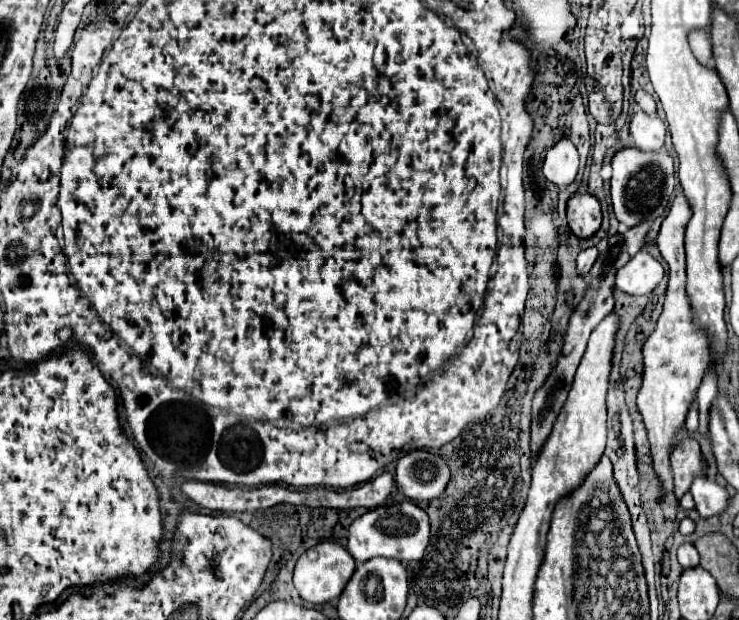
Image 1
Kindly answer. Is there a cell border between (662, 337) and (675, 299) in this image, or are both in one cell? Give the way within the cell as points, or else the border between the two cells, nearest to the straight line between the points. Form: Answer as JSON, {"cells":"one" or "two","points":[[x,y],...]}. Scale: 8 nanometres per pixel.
{"cells":"one","points":[[666,318]]}

